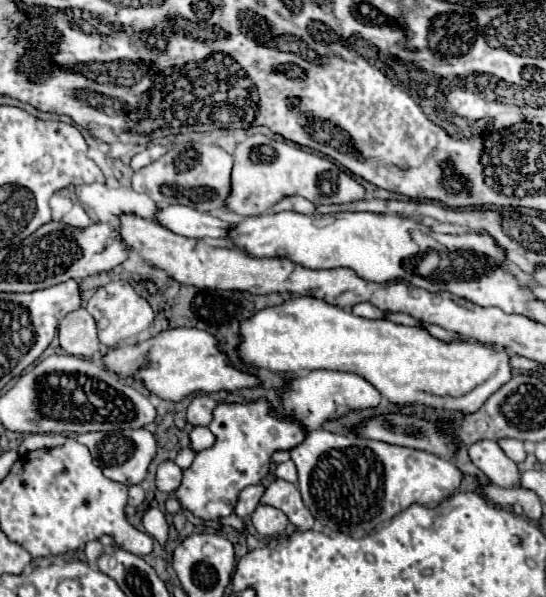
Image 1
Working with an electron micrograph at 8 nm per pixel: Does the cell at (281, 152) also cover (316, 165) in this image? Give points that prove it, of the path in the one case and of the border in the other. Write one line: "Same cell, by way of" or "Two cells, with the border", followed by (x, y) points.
Same cell, by way of (299, 159)

